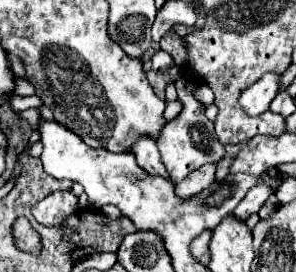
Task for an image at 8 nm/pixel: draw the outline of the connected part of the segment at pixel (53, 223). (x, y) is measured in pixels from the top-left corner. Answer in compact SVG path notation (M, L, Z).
M55 191L33 207L33 217L47 227L57 227L65 217L73 215L79 199L71 191Z

